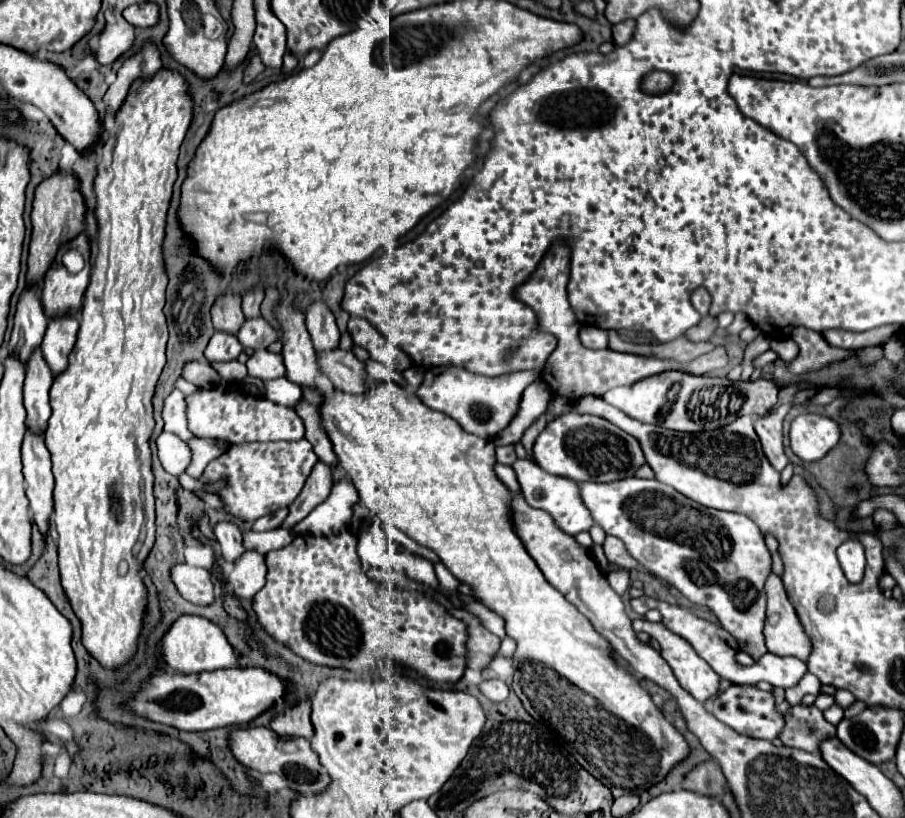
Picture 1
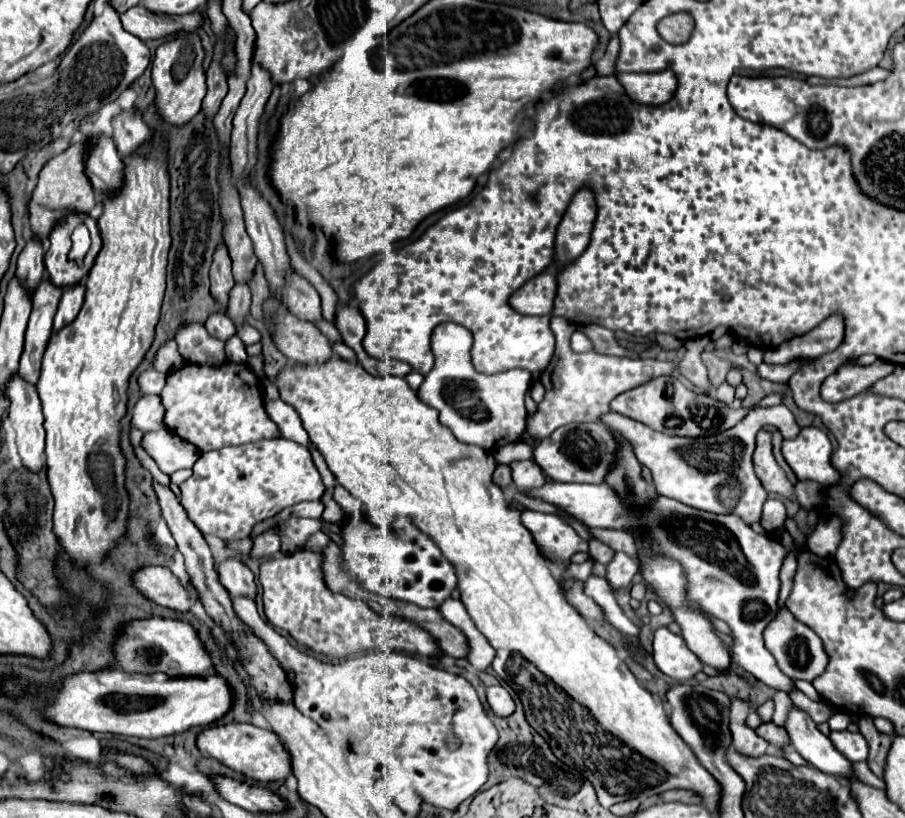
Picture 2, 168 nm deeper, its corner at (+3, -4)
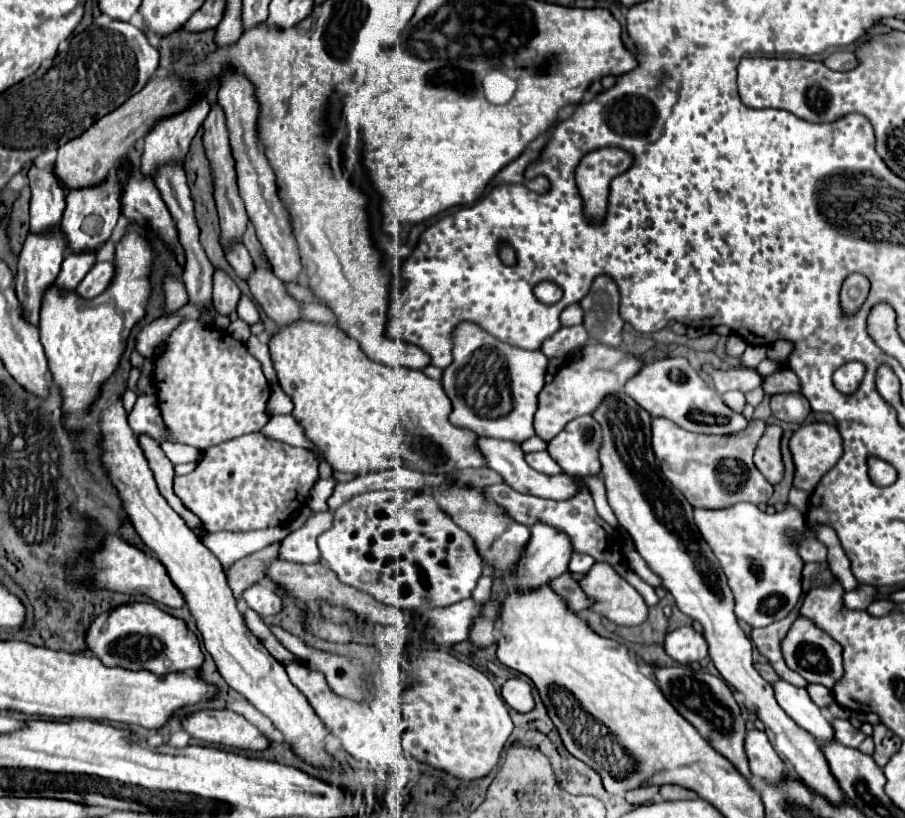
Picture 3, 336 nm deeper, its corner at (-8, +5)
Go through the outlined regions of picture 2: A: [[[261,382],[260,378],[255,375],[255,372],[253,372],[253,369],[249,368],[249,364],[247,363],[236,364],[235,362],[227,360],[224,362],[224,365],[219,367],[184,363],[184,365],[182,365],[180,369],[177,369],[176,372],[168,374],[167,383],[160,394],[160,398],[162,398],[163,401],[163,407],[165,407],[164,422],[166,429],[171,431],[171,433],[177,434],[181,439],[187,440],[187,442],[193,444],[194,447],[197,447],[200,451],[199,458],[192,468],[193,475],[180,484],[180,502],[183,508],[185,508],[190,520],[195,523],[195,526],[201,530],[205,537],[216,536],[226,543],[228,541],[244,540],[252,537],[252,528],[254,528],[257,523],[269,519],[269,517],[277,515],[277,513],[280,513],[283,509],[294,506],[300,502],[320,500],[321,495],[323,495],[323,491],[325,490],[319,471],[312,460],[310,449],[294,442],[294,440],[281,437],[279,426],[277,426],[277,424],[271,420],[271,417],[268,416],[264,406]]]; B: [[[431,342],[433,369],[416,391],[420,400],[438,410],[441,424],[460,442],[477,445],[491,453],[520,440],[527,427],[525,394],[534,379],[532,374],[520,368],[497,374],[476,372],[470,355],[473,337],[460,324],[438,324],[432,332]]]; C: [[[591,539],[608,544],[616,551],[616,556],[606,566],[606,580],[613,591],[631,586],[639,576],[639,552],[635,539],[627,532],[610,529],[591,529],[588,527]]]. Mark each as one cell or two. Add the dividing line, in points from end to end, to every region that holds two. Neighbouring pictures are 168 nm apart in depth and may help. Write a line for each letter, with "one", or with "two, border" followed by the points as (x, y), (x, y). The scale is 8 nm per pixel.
A: two, border (280, 437), (227, 445), (200, 453)
B: one
C: two, border (616, 551), (623, 551), (638, 565)

